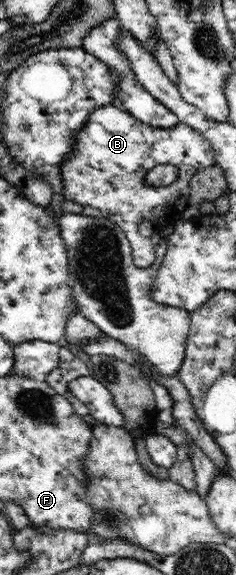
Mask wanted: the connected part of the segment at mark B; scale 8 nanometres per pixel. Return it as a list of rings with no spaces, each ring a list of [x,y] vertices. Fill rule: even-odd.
[[[118,105],[105,107],[91,115],[89,123],[85,123],[85,131],[76,135],[76,145],[72,154],[64,159],[63,178],[64,190],[61,190],[67,201],[75,201],[79,205],[97,207],[104,217],[116,223],[130,241],[132,260],[139,268],[147,268],[155,263],[155,245],[151,242],[151,235],[159,233],[167,226],[173,226],[181,219],[186,210],[190,196],[190,181],[199,169],[214,165],[215,150],[212,143],[195,129],[179,123],[171,129],[158,129],[142,123],[129,115]],[[157,165],[174,165],[178,169],[177,179],[166,186],[153,186],[145,182],[147,171]]]

